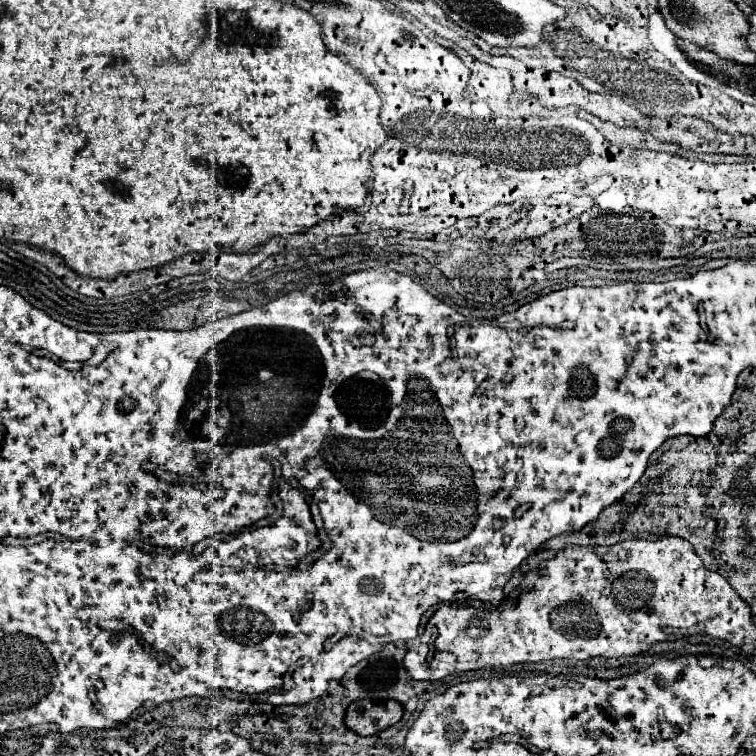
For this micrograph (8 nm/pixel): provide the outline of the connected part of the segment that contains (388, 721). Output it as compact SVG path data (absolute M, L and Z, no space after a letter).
M362 700L362 702L354 702L352 706L348 706L344 722L356 734L372 736L396 724L402 718L402 714L404 714L404 708L396 700L386 700L386 704Z

